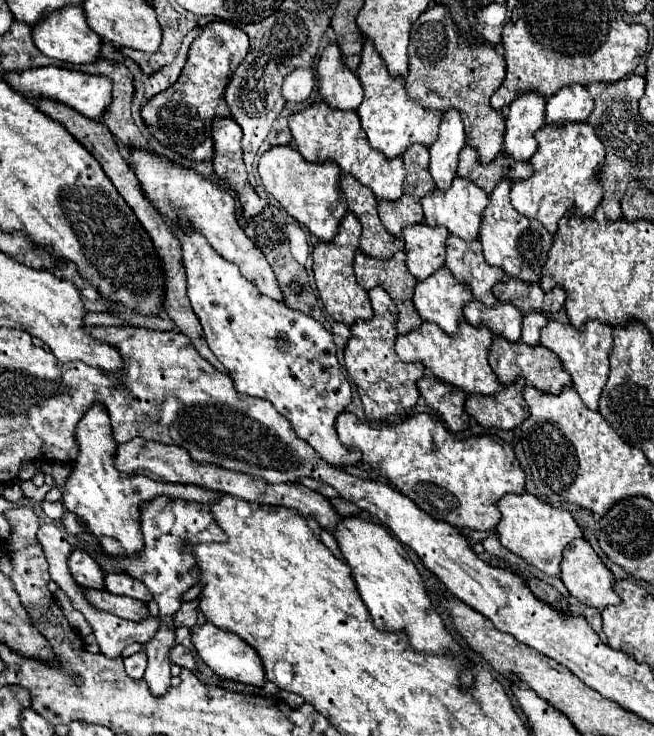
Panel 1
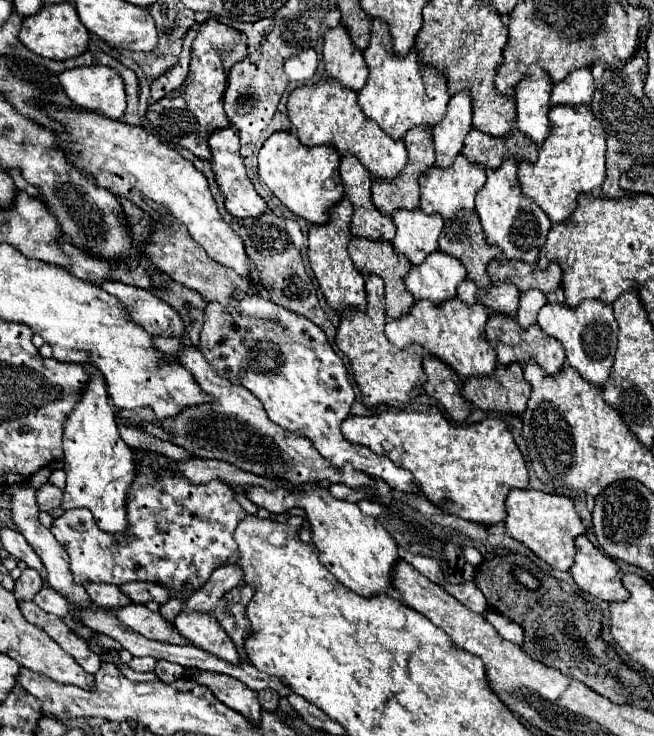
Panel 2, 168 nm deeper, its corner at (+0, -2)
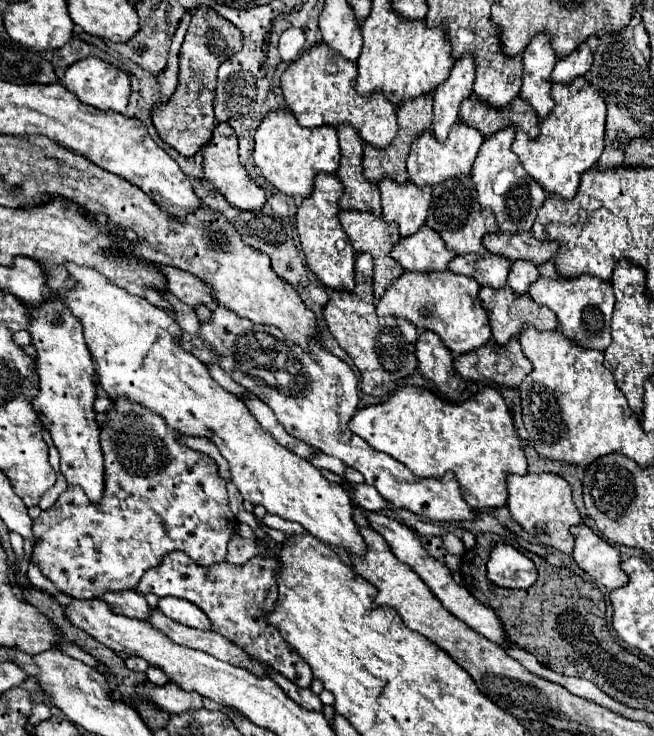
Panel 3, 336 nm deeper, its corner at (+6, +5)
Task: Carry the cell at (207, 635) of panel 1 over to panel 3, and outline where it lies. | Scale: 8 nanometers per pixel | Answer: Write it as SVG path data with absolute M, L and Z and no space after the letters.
M172 596L160 598L158 610L162 614L166 614L168 618L172 618L174 622L180 622L184 626L192 626L192 628L200 628L200 630L210 630L210 622L206 620L204 612L200 612L200 608L196 608L194 604L188 604L186 600L172 598Z

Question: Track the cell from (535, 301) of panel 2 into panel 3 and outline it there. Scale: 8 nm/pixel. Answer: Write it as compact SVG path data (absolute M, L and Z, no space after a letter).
M514 262L508 274L508 286L518 292L524 294L528 292L528 284L532 284L532 280L538 280L538 266L530 264L530 262Z

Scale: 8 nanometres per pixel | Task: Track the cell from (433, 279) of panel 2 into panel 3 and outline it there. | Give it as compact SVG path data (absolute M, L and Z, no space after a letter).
M426 224L416 234L402 236L398 242L400 244L392 248L392 258L410 272L442 272L456 256L444 246L440 234Z

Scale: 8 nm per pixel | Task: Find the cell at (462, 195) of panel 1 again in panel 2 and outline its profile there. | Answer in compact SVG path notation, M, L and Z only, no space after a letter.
M460 155L450 169L432 167L422 175L422 179L420 179L420 209L428 215L438 213L444 219L452 219L462 209L474 209L474 199L476 199L478 191L484 187L484 183L486 183L486 169L466 161L466 157Z

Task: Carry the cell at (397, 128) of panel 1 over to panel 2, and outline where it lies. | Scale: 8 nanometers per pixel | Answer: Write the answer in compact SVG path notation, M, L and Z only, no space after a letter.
M372 21L370 37L370 47L364 51L364 59L368 65L368 81L364 85L364 91L358 93L358 105L362 107L364 115L378 123L378 127L392 139L402 139L406 131L414 127L432 129L434 125L438 125L450 101L444 77L438 71L424 67L416 51L410 51L406 57L394 55L386 23Z

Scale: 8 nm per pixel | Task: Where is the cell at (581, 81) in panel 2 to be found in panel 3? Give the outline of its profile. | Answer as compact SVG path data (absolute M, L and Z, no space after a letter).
M582 42L572 54L560 58L552 70L552 82L568 84L578 76L584 76L592 66L592 52L586 42Z

